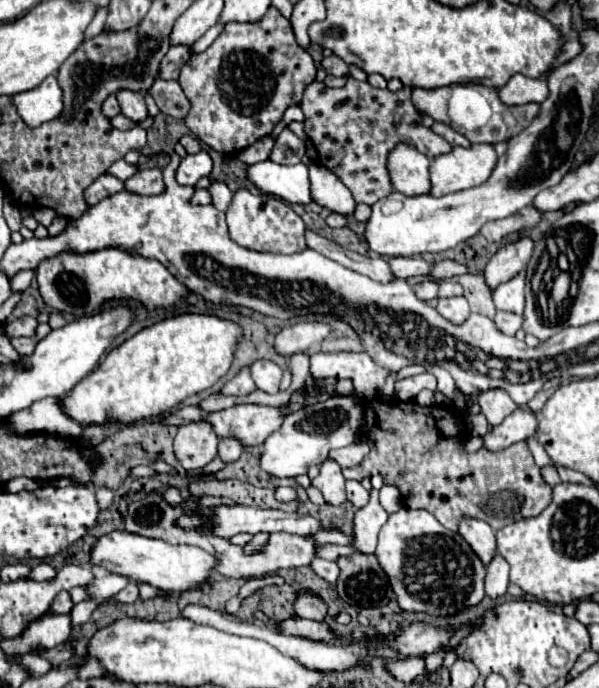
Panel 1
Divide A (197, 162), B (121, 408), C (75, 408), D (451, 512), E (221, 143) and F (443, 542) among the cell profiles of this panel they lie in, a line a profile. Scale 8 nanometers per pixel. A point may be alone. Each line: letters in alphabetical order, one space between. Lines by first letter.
A
B C
D
E
F

